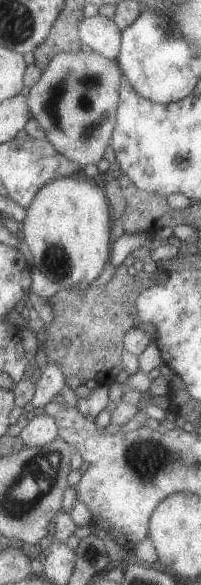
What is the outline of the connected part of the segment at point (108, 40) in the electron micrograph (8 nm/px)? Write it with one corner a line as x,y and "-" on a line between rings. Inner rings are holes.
105,16
84,17
78,25
79,42
93,52
115,60
120,52
120,29

